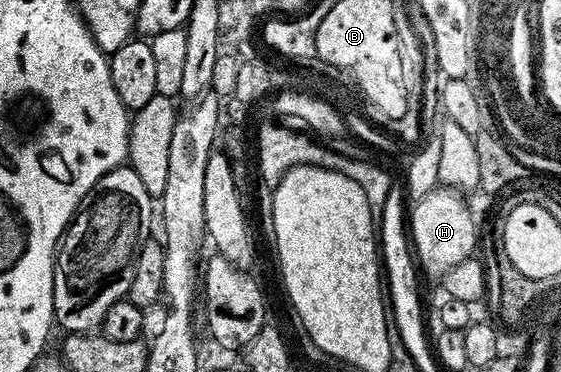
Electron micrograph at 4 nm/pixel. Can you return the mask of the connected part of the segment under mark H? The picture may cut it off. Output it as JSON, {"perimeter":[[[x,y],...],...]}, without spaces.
{"perimeter":[[[436,185],[415,200],[416,208],[410,211],[410,243],[423,274],[425,271],[428,275],[442,277],[454,269],[454,265],[473,258],[476,223],[472,220],[472,211],[468,208],[467,201],[460,195],[463,194],[457,193],[453,188]]]}

